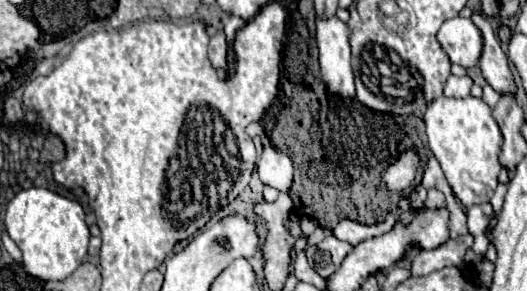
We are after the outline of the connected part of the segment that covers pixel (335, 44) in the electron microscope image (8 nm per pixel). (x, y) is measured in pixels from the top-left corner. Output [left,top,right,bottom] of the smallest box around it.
[318,19,354,99]

